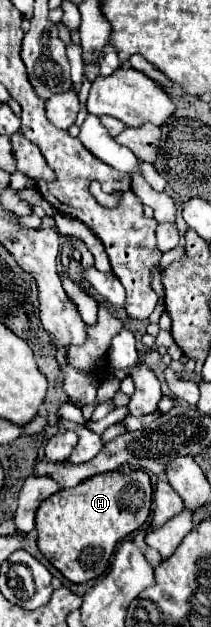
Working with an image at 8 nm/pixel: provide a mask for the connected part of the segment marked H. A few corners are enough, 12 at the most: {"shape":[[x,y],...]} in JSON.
{"shape":[[145,470],[95,474],[39,506],[39,550],[69,582],[103,576],[147,522]]}

